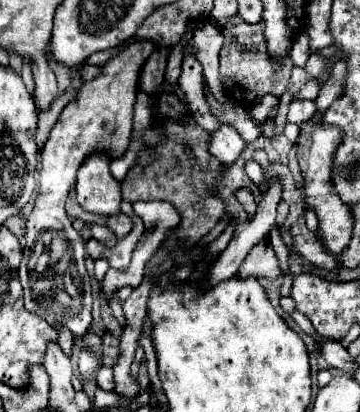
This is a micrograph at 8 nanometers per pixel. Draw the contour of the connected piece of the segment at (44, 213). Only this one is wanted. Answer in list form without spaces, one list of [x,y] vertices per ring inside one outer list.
[[[146,41],[146,43],[136,43],[136,45],[128,45],[122,53],[118,53],[114,59],[110,59],[108,63],[104,63],[104,67],[102,67],[102,73],[97,75],[94,79],[84,82],[82,87],[88,87],[88,95],[78,95],[78,96],[88,96],[88,101],[84,103],[82,100],[73,100],[60,113],[60,117],[58,117],[58,121],[56,121],[56,125],[52,127],[52,131],[50,131],[50,137],[48,137],[48,141],[44,143],[44,147],[42,147],[42,171],[40,171],[40,191],[38,191],[38,199],[36,199],[36,203],[34,203],[34,209],[32,209],[32,213],[28,215],[28,221],[26,221],[26,249],[30,249],[32,245],[34,245],[34,239],[40,235],[40,233],[46,233],[46,231],[64,231],[66,227],[70,227],[70,219],[68,219],[68,215],[66,215],[66,211],[64,211],[64,203],[66,203],[66,197],[68,197],[68,193],[70,193],[70,189],[74,187],[74,183],[76,183],[76,171],[78,171],[78,167],[80,167],[80,163],[90,155],[90,153],[94,153],[94,151],[106,151],[112,159],[116,159],[116,157],[120,157],[126,149],[128,149],[128,133],[132,133],[132,107],[134,107],[134,101],[136,101],[136,81],[138,81],[138,75],[140,75],[140,67],[144,65],[144,61],[150,57],[150,53],[154,51],[154,45],[150,43],[150,41]]]

